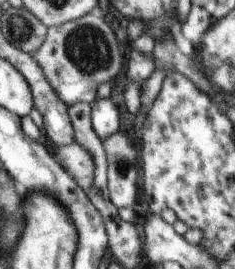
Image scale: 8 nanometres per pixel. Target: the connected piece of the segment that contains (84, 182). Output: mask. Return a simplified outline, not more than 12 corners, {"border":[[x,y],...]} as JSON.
{"border":[[77,142],[55,148],[63,168],[86,192],[93,155]]}

